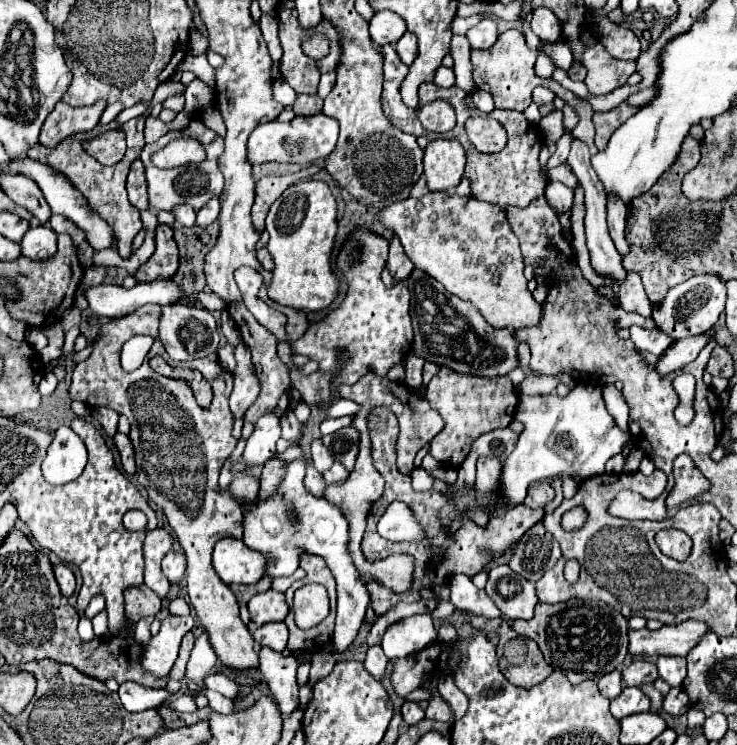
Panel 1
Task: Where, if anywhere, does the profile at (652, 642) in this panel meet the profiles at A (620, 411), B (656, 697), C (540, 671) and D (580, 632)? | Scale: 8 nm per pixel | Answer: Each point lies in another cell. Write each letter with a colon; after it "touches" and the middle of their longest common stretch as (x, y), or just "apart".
A: apart
B: apart
C: apart
D: touches (628, 641)

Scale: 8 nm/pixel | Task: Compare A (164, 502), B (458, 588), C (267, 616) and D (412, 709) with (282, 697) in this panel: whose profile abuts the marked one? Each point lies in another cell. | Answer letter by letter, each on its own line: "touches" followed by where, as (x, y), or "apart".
A: touches (258, 660)
B: apart
C: apart
D: apart

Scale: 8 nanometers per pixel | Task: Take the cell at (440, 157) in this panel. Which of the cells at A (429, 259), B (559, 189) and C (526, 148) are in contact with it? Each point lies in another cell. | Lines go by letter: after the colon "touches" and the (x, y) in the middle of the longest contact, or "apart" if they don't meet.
A: touches (441, 190)
B: apart
C: touches (464, 164)

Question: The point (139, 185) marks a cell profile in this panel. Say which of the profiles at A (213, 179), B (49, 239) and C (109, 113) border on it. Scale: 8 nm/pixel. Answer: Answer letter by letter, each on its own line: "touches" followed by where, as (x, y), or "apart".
A: touches (145, 182)
B: apart
C: apart

